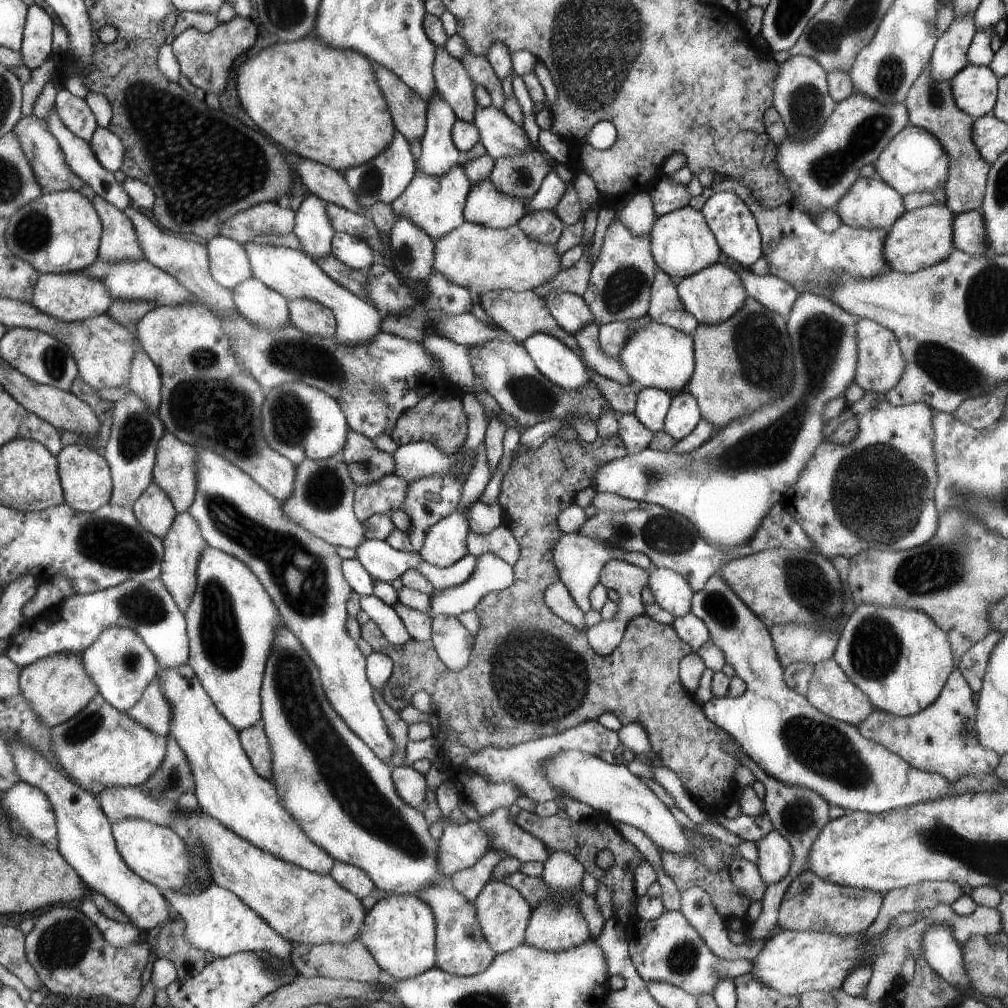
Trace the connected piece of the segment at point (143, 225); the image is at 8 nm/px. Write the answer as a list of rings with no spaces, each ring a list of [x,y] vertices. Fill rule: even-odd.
[[[128,206],[125,213],[135,224],[135,231],[138,233],[140,248],[144,252],[146,259],[150,264],[156,265],[158,268],[164,269],[170,276],[174,276],[176,280],[180,281],[188,287],[192,294],[196,294],[196,298],[208,306],[214,306],[218,312],[228,314],[230,310],[236,310],[235,294],[231,289],[220,285],[215,277],[211,274],[210,253],[207,250],[207,245],[202,245],[184,238],[178,238],[174,234],[170,234],[168,230],[158,228],[148,216],[135,209],[133,206]]]

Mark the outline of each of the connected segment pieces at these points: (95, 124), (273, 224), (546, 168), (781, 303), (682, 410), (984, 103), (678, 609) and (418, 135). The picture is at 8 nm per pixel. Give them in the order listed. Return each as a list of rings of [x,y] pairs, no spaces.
[[[65,88],[58,93],[58,110],[64,124],[80,138],[93,143],[96,131],[101,127],[92,106],[70,89]]]
[[[264,202],[246,208],[228,219],[218,236],[236,242],[250,241],[260,234],[288,234],[295,227],[295,212],[277,202]]]
[[[530,143],[528,152],[497,158],[489,178],[500,192],[526,198],[538,192],[542,181],[550,172],[556,172],[567,183],[576,178],[576,173],[567,163],[548,160],[544,152],[536,150]]]
[[[723,252],[718,258],[719,262],[734,272],[738,272],[744,290],[750,298],[760,301],[766,308],[780,313],[780,316],[787,317],[799,296],[799,292],[785,280],[774,275],[756,276],[752,271],[742,270],[741,266],[730,259]]]
[[[685,389],[671,403],[663,431],[674,437],[678,442],[685,436],[690,435],[702,418],[702,410],[699,408],[699,402],[695,396],[692,396],[690,391]]]
[[[966,65],[950,80],[956,104],[976,119],[991,113],[999,98],[999,79],[989,66]]]
[[[653,567],[648,585],[655,603],[675,618],[691,611],[694,594],[688,580],[676,571],[664,567]]]
[[[371,62],[377,72],[379,84],[388,100],[395,130],[410,142],[420,140],[427,134],[427,102],[407,85],[392,69]]]

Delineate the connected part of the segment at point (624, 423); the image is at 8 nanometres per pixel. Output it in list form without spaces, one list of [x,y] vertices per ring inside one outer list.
[[[634,413],[619,415],[619,435],[626,445],[627,454],[636,454],[651,446],[655,433]]]

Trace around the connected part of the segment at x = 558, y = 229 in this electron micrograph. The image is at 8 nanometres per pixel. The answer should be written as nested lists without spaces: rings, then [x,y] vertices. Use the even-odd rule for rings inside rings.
[[[553,209],[530,211],[517,225],[540,244],[556,244],[566,224]]]

